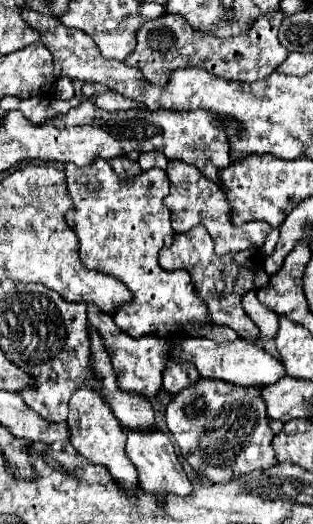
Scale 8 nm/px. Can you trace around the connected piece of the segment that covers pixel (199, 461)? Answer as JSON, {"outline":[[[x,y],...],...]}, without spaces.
{"outline":[[[200,377],[194,385],[188,385],[186,389],[182,389],[172,397],[172,401],[166,407],[166,425],[174,435],[182,457],[192,465],[192,469],[198,475],[210,479],[212,483],[224,485],[234,477],[248,475],[254,469],[270,469],[278,463],[272,449],[274,433],[268,425],[266,407],[264,401],[260,399],[260,389],[256,387],[238,387],[238,385],[228,385],[226,381],[220,379]]]}

